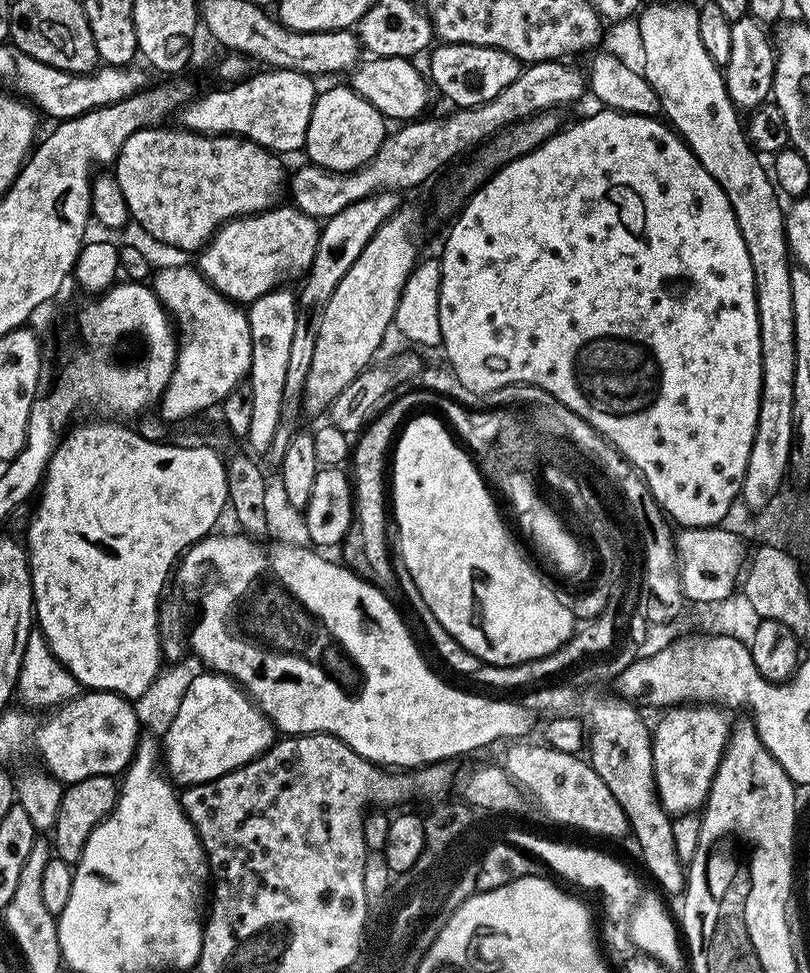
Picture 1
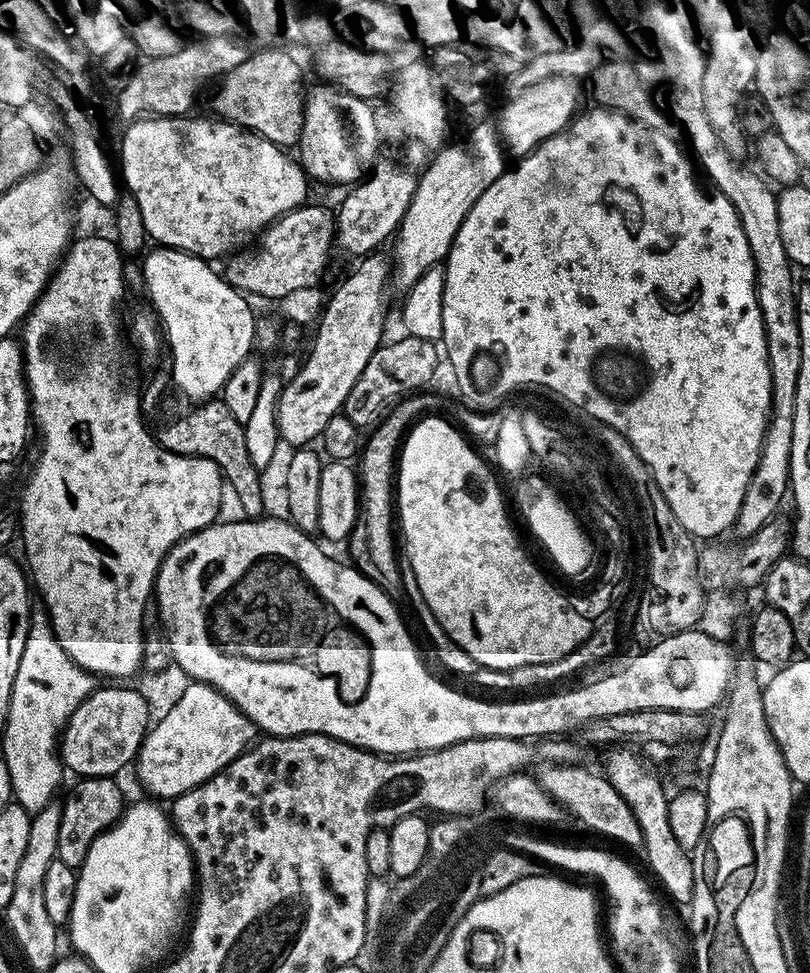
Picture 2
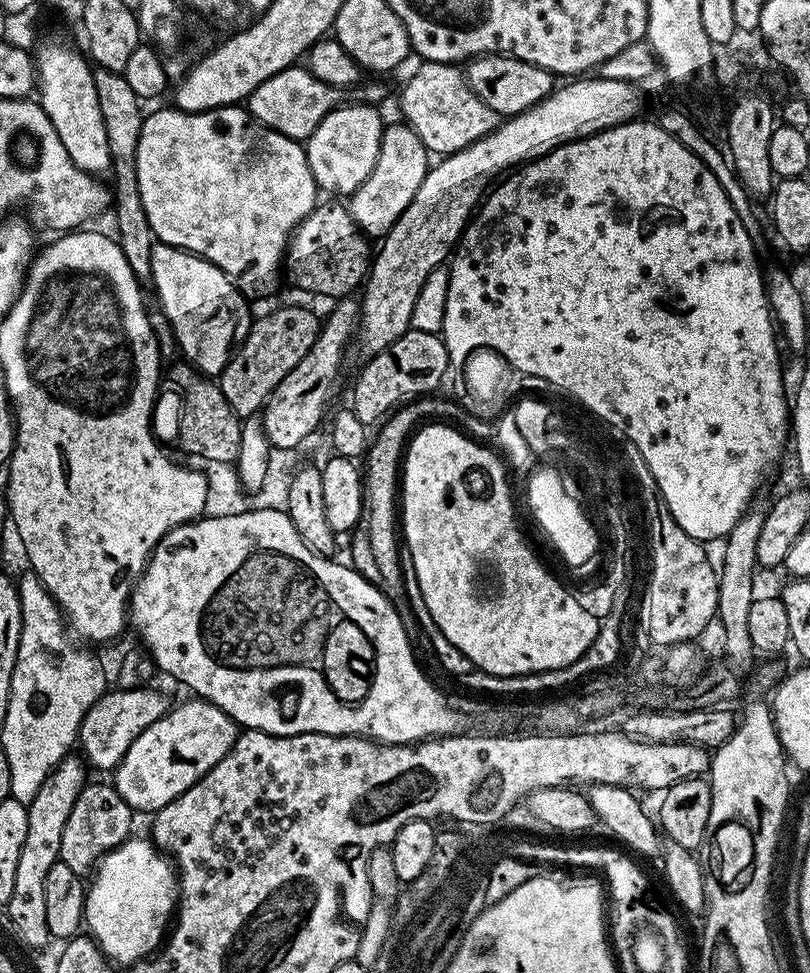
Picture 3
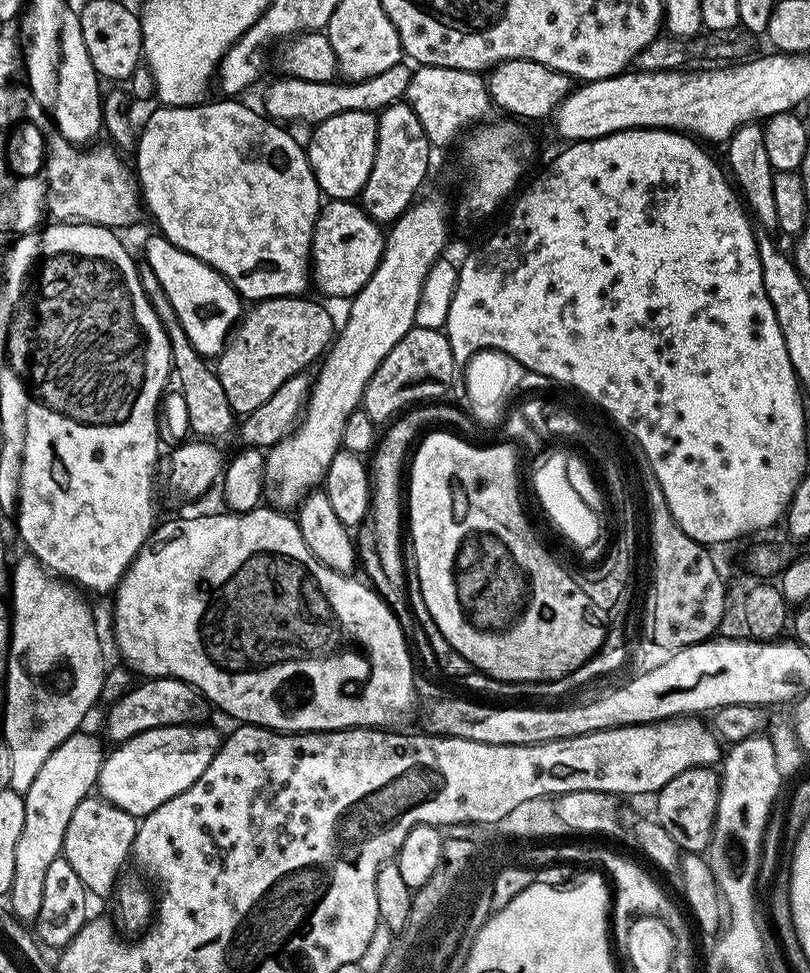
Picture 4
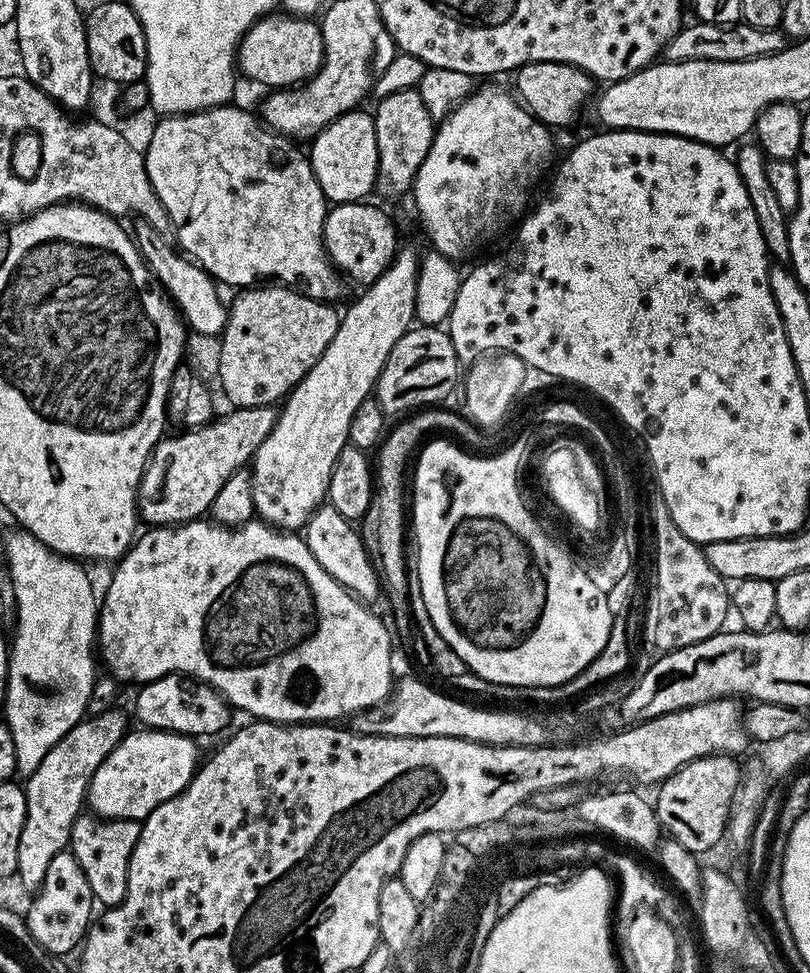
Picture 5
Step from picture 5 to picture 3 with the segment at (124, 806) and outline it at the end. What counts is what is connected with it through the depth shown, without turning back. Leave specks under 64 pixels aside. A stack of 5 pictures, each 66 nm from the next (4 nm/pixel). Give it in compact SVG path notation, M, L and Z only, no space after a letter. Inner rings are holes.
M188 698L185 704L171 709L168 715L158 718L154 726L142 730L138 738L124 750L122 762L114 769L114 787L118 794L137 813L155 814L162 806L174 802L194 782L198 782L234 746L238 726L208 700Z

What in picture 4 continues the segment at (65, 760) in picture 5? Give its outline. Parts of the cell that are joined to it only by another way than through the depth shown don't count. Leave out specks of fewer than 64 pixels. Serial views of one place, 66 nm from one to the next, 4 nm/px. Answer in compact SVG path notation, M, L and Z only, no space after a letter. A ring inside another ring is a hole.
M87 730L70 734L50 758L46 758L42 770L34 777L30 790L22 795L26 806L26 822L22 822L22 834L14 854L14 886L8 892L7 903L14 916L27 926L35 925L38 910L42 910L42 893L46 882L46 869L50 862L61 859L62 838L66 838L66 826L74 815L74 809L82 798L93 795L104 765L106 748L103 748Z

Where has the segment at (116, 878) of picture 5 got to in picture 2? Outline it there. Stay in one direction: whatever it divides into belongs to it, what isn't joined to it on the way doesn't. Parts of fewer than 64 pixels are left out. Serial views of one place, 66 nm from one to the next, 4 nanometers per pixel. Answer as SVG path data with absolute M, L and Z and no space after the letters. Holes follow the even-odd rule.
M85 776L75 782L77 784L68 792L68 801L63 801L60 809L62 822L58 826L56 858L66 862L66 866L79 869L92 843L120 821L126 807L126 799L124 800L123 790L111 776Z

